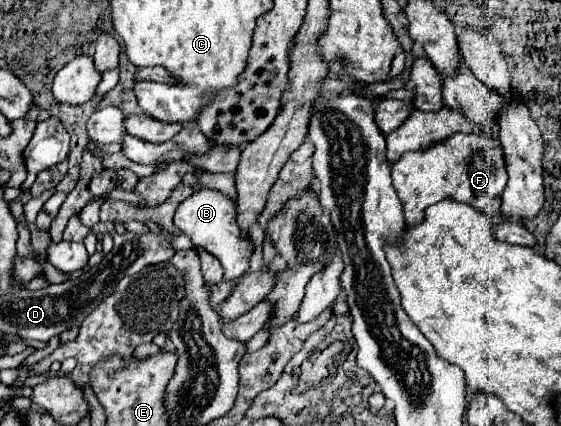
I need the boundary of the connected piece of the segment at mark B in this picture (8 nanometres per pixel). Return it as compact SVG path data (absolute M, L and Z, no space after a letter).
M200 189L192 197L180 203L174 223L176 227L192 239L192 243L208 253L212 253L224 267L224 281L234 281L242 277L250 269L250 257L254 253L254 245L250 241L250 235L244 237L244 231L240 231L236 221L236 205L222 195L220 191L212 189Z

